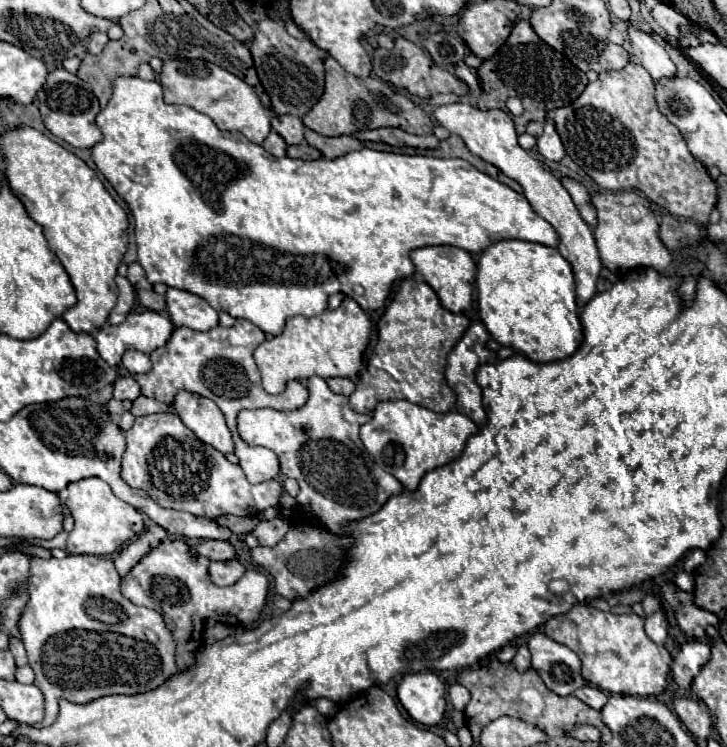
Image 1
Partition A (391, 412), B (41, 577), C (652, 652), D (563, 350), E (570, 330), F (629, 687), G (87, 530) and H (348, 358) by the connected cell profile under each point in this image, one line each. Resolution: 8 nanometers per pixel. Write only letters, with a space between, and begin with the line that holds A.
A
B
C F
D E
G
H

